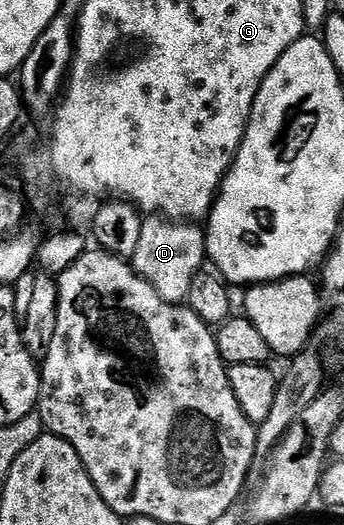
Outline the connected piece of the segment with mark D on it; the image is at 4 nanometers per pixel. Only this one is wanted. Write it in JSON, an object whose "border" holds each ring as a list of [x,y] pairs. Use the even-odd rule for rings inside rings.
{"border":[[[146,216],[142,219],[140,240],[136,247],[136,256],[132,260],[137,272],[164,300],[185,303],[192,280],[203,273],[202,262],[207,261],[206,231],[201,225],[192,222],[176,222],[161,216]]]}

